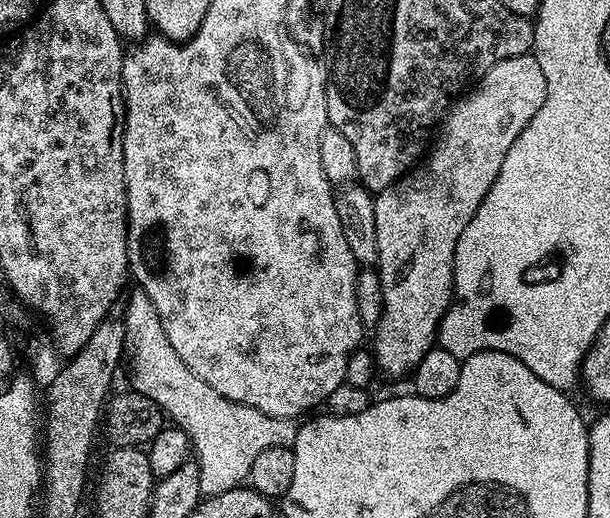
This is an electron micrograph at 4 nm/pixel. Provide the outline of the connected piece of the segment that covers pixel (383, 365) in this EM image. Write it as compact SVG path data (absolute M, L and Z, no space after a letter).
M527 53L494 64L494 68L484 74L475 88L469 89L452 103L438 127L438 137L423 161L375 195L378 273L384 307L380 322L374 327L374 355L375 365L381 375L389 374L392 378L411 375L422 356L433 349L438 338L440 320L454 301L452 281L458 236L466 224L474 220L478 204L482 204L486 192L490 192L490 184L498 180L498 172L502 168L502 160L506 160L506 152L510 152L510 144L514 144L522 128L532 122L534 112L542 108L542 100L546 100L546 76L542 76L542 68L535 56Z

